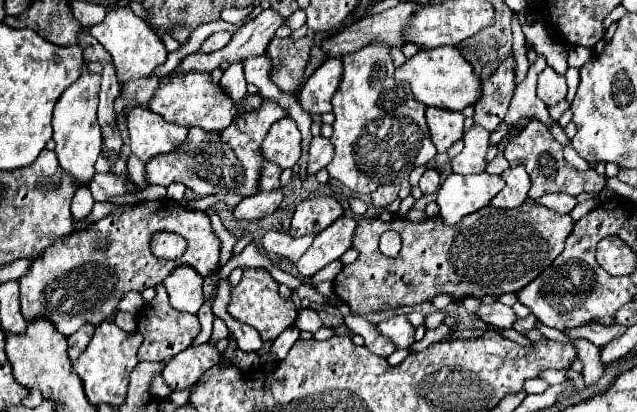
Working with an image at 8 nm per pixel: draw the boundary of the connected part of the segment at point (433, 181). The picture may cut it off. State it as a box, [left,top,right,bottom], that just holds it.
[420,169,440,195]

